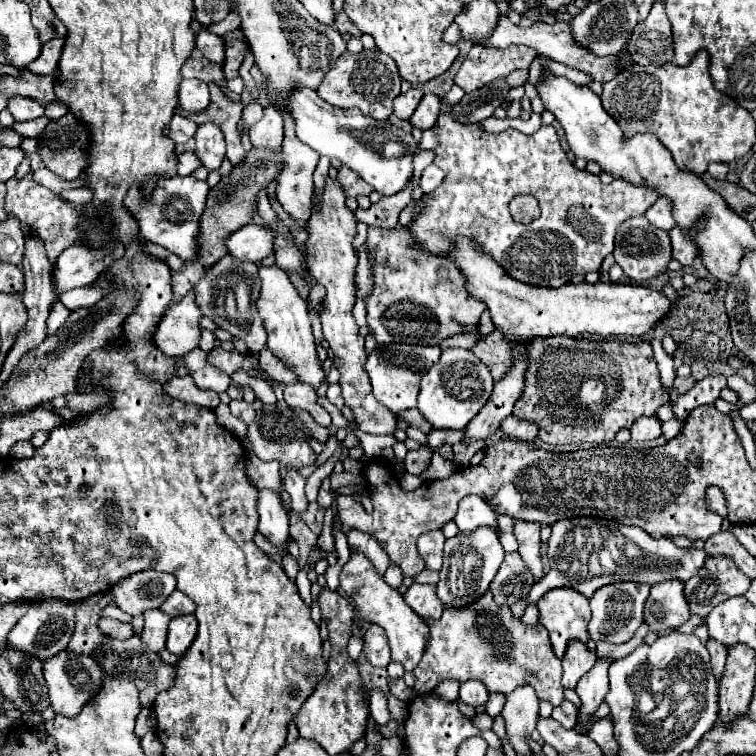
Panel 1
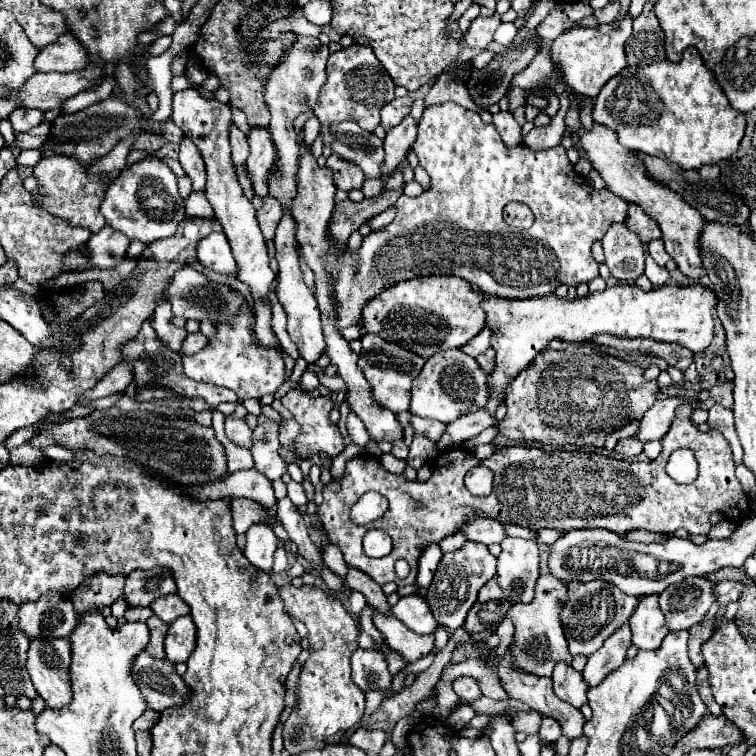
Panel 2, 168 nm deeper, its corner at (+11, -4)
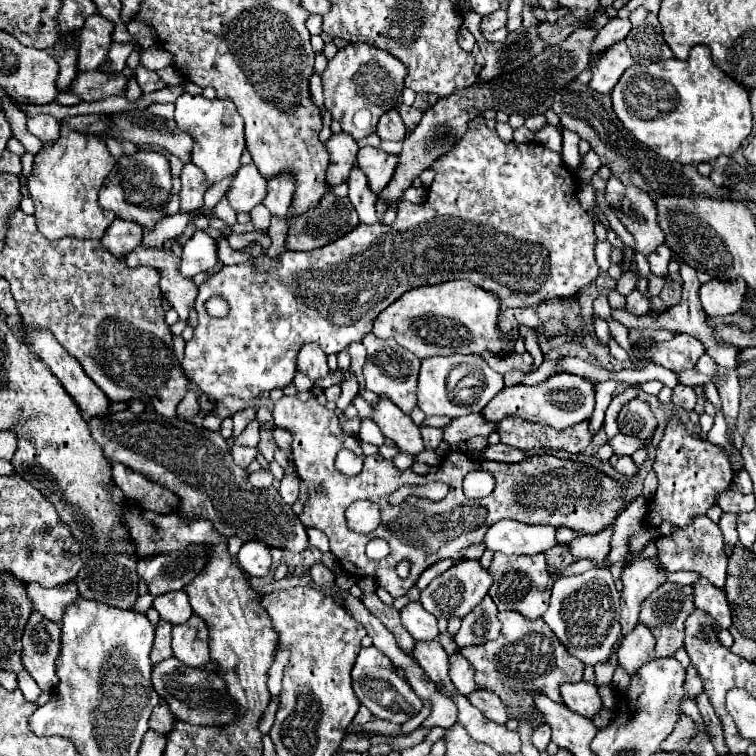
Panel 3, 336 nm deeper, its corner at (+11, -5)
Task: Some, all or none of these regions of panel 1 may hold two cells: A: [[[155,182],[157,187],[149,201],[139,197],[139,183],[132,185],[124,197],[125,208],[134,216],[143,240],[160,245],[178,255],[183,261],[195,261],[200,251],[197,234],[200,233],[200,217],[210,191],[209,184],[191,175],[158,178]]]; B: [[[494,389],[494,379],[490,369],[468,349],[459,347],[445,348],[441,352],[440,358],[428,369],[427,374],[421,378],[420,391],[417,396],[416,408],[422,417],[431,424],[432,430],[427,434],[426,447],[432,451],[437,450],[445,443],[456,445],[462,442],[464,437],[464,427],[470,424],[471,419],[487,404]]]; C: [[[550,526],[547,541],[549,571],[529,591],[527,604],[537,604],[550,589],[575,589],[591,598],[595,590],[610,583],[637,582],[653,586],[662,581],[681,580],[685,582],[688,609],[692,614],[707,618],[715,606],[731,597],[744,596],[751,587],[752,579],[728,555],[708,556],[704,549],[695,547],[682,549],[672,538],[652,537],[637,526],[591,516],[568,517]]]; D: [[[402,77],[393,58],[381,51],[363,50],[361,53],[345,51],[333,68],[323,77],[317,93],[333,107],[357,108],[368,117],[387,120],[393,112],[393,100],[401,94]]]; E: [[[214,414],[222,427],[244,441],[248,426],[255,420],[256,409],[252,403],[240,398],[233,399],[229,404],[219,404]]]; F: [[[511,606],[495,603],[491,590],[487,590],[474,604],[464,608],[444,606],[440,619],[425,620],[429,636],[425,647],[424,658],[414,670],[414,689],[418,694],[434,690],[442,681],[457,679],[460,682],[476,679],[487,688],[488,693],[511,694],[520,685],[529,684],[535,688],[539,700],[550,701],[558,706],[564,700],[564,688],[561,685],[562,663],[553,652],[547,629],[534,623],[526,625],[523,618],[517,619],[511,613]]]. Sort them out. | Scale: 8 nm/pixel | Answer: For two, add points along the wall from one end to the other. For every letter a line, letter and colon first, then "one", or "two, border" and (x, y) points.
A: one
B: two, border (432, 429), (450, 428), (453, 430), (463, 430)
C: two, border (708, 556), (704, 560), (702, 567), (685, 582)
D: one
E: two, border (228, 404), (229, 409), (247, 426)
F: one

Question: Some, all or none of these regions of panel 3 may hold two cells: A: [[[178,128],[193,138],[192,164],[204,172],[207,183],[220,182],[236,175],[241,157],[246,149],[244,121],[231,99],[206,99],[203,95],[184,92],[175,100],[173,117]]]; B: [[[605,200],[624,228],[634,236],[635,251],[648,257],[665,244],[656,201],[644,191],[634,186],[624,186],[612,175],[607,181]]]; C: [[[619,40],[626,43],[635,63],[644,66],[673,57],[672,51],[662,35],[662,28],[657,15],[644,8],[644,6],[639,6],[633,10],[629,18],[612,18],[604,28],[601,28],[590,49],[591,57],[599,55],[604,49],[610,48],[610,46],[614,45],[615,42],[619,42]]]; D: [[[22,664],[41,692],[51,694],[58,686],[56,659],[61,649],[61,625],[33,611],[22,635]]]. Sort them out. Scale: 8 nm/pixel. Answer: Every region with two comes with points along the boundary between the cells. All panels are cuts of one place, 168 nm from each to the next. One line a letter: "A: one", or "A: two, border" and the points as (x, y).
A: one
B: one
C: two, border (629, 18), (632, 26), (623, 40)
D: one

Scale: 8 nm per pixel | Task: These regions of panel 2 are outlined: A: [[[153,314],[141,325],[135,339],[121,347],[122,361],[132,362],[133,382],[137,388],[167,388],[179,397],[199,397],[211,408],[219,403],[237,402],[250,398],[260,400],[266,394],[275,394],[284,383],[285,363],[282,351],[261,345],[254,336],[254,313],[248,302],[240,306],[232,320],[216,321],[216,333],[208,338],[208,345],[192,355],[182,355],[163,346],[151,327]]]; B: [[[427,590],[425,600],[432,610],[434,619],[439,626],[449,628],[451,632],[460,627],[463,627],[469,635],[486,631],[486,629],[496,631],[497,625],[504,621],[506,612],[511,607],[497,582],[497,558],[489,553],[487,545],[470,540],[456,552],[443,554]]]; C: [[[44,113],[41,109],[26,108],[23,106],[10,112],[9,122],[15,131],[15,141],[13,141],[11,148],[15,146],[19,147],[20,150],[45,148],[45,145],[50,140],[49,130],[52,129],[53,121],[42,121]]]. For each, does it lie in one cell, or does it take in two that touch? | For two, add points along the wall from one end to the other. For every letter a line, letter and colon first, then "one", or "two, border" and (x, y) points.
A: two, border (181, 356), (182, 369), (187, 376), (200, 382), (227, 387), (238, 398)
B: two, border (496, 576), (477, 593), (474, 603), (467, 611), (463, 626)
C: two, border (43, 121), (28, 130), (15, 133)

